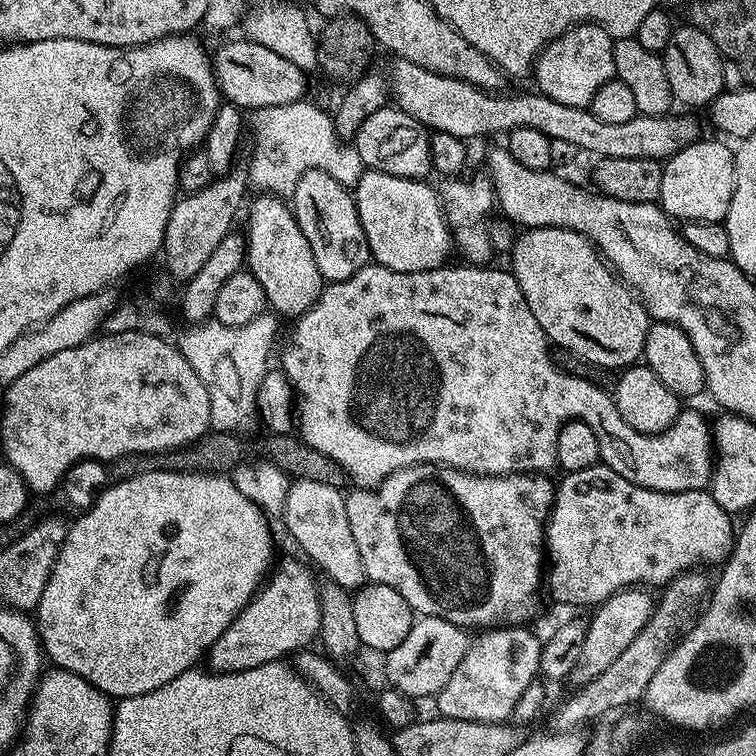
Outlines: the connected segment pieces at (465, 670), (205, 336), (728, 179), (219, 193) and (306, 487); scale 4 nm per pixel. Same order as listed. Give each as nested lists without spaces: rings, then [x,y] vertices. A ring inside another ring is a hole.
[[[520,626],[489,627],[469,643],[462,662],[458,662],[458,670],[450,674],[450,682],[434,697],[440,711],[437,713],[443,719],[499,724],[511,717],[526,686],[538,678],[542,643],[541,637],[536,637],[530,629],[516,627]]]
[[[271,311],[258,314],[246,326],[222,326],[215,318],[202,324],[193,324],[181,340],[180,353],[194,366],[194,374],[202,378],[206,394],[210,394],[210,418],[217,432],[244,434],[257,419],[256,395],[262,378],[269,372],[268,355],[276,340],[277,317]]]
[[[701,138],[690,146],[678,150],[670,159],[663,161],[662,194],[658,201],[664,213],[676,222],[714,222],[719,224],[728,217],[730,198],[734,198],[736,185],[736,157],[733,149],[720,140]]]
[[[233,167],[225,176],[216,176],[206,186],[206,190],[198,190],[181,195],[173,203],[172,213],[166,222],[166,234],[162,257],[168,263],[168,272],[177,276],[180,282],[186,282],[202,270],[203,264],[214,254],[218,242],[226,238],[228,232],[233,231],[236,211],[240,208],[240,199],[250,192],[249,178],[243,167]]]
[[[292,480],[286,491],[284,524],[293,542],[300,544],[301,550],[305,552],[303,555],[317,569],[320,567],[328,575],[325,577],[339,588],[355,590],[361,587],[366,577],[358,545],[354,542],[354,533],[350,531],[350,522],[346,518],[345,493],[334,486],[326,486],[326,482],[309,480]]]

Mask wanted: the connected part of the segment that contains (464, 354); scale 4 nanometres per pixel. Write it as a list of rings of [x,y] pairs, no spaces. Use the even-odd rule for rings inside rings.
[[[370,262],[350,278],[325,283],[314,306],[306,310],[304,315],[295,317],[293,324],[296,325],[293,326],[292,333],[289,334],[288,341],[280,352],[279,367],[284,377],[292,383],[298,435],[311,448],[326,454],[326,458],[338,462],[345,477],[355,487],[377,488],[390,474],[415,464],[439,464],[445,468],[457,468],[459,472],[472,472],[475,476],[540,474],[548,470],[544,468],[556,464],[558,434],[562,426],[571,420],[586,422],[586,426],[594,430],[594,438],[598,438],[601,461],[610,470],[622,474],[626,482],[634,482],[638,486],[659,492],[681,492],[709,487],[714,467],[714,432],[709,421],[708,424],[704,421],[702,413],[681,411],[676,421],[665,432],[657,432],[655,436],[634,430],[634,426],[630,426],[618,414],[618,406],[611,391],[603,392],[598,385],[556,368],[555,362],[552,361],[553,349],[550,347],[548,336],[542,330],[542,326],[538,326],[538,318],[534,318],[530,302],[526,302],[511,271],[504,269],[503,272],[502,269],[496,268],[497,266],[452,267],[445,266],[425,272],[399,272]]]

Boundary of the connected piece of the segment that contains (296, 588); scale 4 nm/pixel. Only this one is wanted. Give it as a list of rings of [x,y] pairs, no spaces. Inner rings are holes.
[[[303,559],[300,560],[284,560],[281,564],[279,561],[251,602],[236,615],[230,626],[226,626],[222,638],[218,638],[214,646],[210,646],[206,657],[207,667],[211,671],[241,672],[254,670],[254,666],[274,664],[305,651],[311,645],[308,643],[311,640],[313,643],[319,637],[318,580],[312,577],[313,569]]]

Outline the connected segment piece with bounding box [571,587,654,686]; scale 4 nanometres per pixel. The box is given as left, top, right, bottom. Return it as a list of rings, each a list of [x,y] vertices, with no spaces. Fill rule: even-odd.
[[[639,587],[625,588],[623,592],[615,592],[610,599],[603,600],[591,613],[592,620],[587,621],[586,642],[582,642],[582,654],[578,654],[576,668],[571,674],[571,679],[577,680],[577,685],[588,684],[598,678],[598,674],[608,669],[622,654],[622,650],[626,650],[630,642],[638,638],[654,611],[653,597],[650,598],[647,594],[649,595],[647,591]]]

